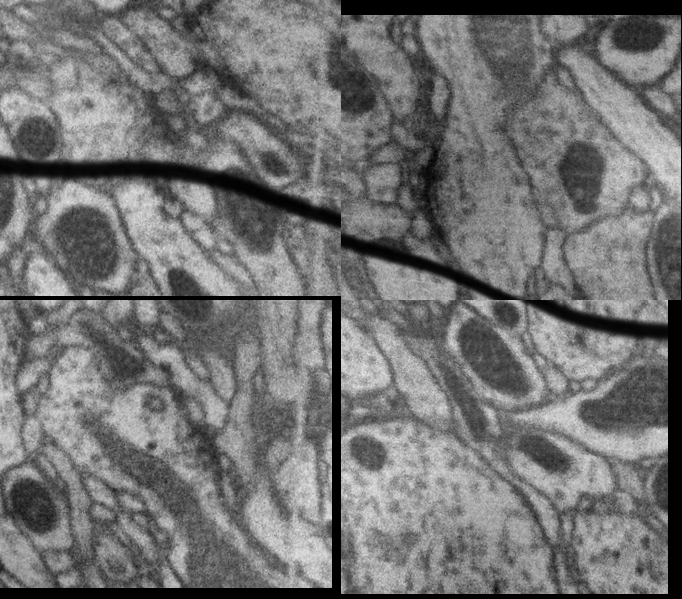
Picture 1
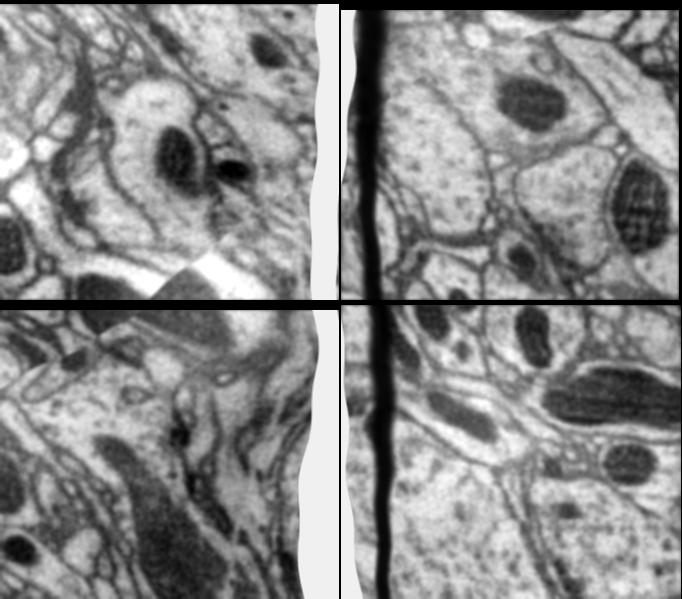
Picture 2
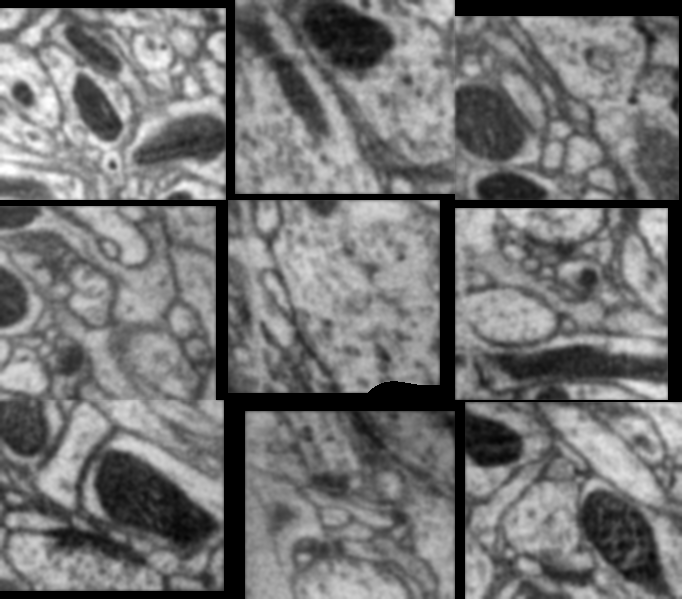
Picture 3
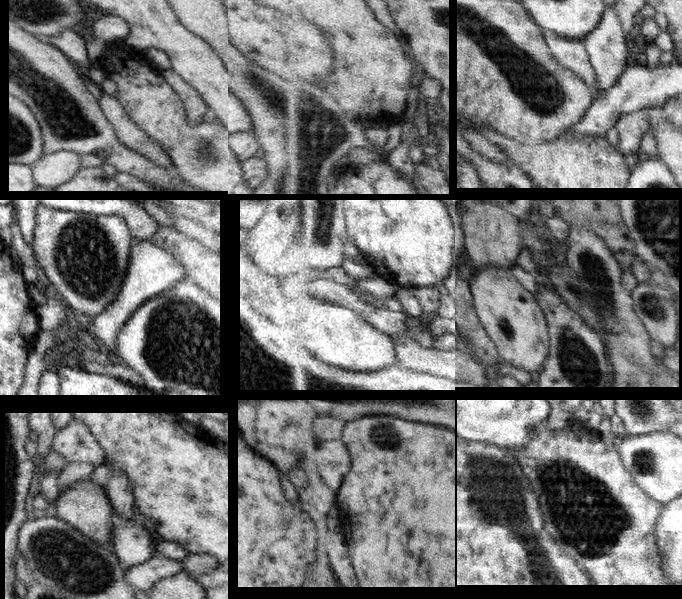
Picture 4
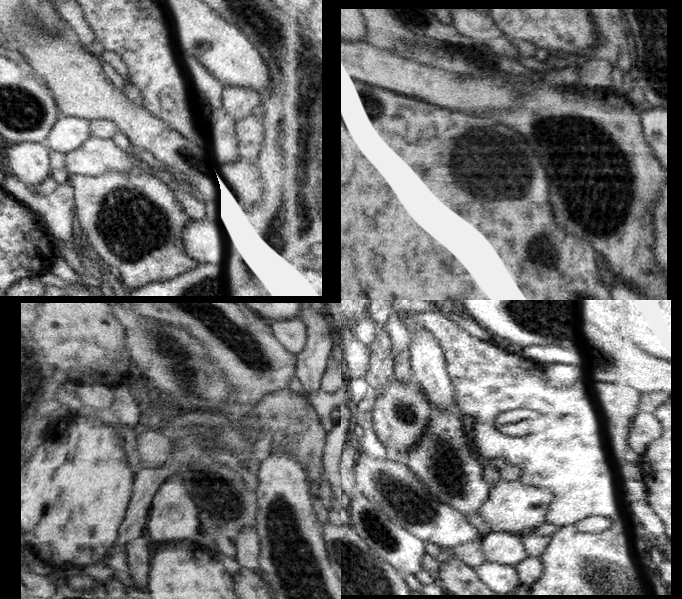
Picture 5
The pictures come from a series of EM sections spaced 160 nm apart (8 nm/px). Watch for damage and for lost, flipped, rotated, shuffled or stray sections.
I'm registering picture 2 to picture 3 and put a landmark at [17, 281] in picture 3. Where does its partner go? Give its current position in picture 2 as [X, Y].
[41, 60]

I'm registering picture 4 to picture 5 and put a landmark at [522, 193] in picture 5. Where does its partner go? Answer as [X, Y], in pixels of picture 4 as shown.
[510, 520]

